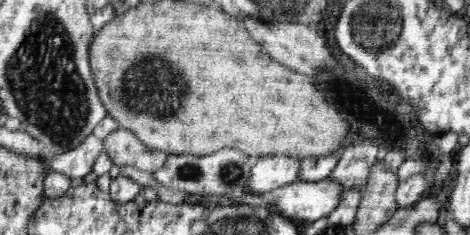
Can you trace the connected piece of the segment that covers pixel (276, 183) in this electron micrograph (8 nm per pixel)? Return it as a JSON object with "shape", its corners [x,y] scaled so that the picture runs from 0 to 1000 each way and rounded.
{"shape":[[[577,660],[540,677],[526,791],[536,821],[555,826],[589,796],[640,774],[640,677]]]}

